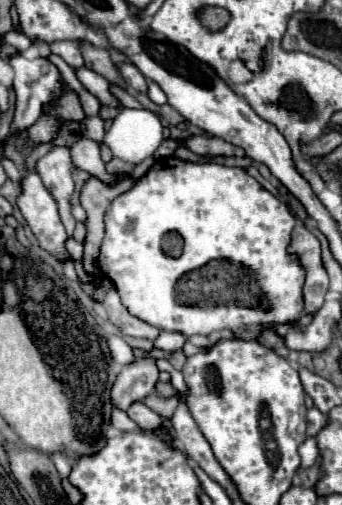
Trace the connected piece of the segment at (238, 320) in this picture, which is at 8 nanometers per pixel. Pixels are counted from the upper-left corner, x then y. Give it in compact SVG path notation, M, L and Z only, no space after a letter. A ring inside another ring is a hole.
M176 156L160 158L128 192L112 200L104 224L106 232L98 256L100 276L114 282L120 300L130 314L160 330L172 330L184 336L208 336L222 330L234 332L242 324L284 324L302 316L304 272L296 256L286 252L294 228L294 216L286 204L264 190L242 168L230 168L216 162L194 164ZM170 232L184 240L178 258L162 252L162 242L166 242L166 234Z

